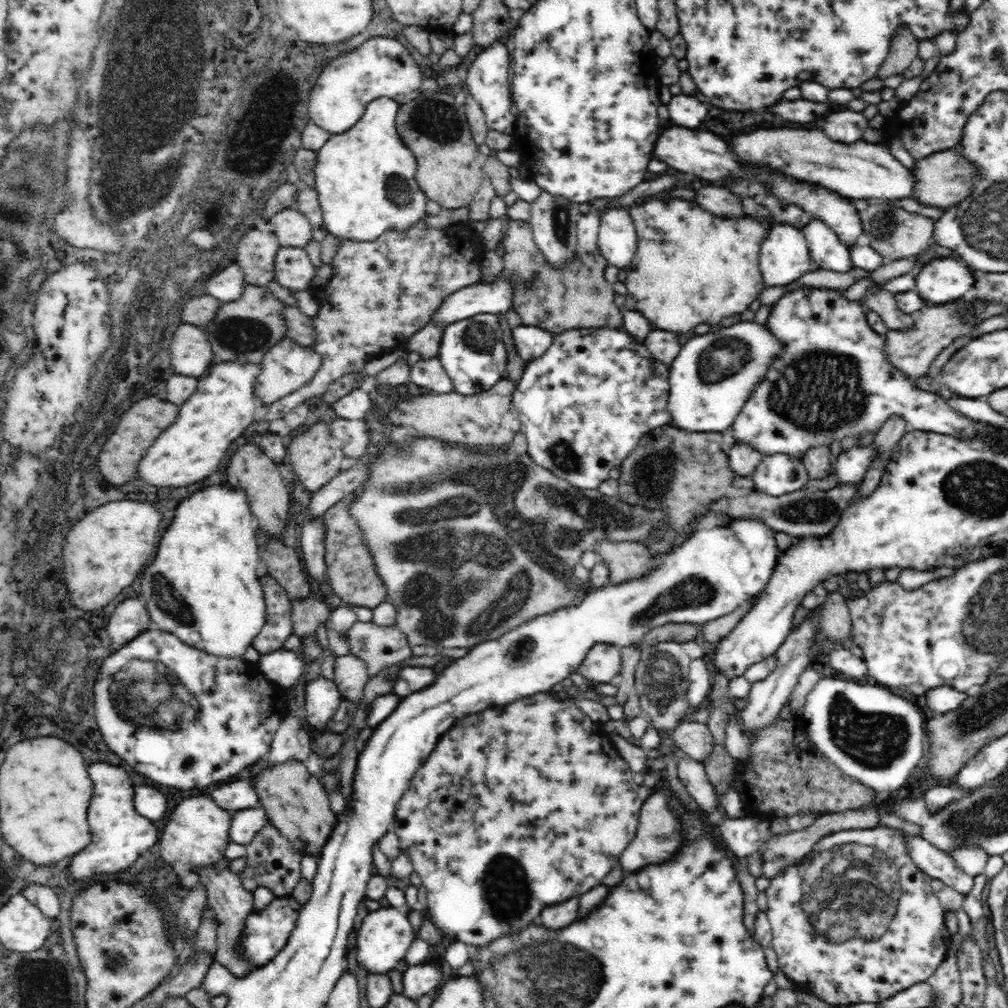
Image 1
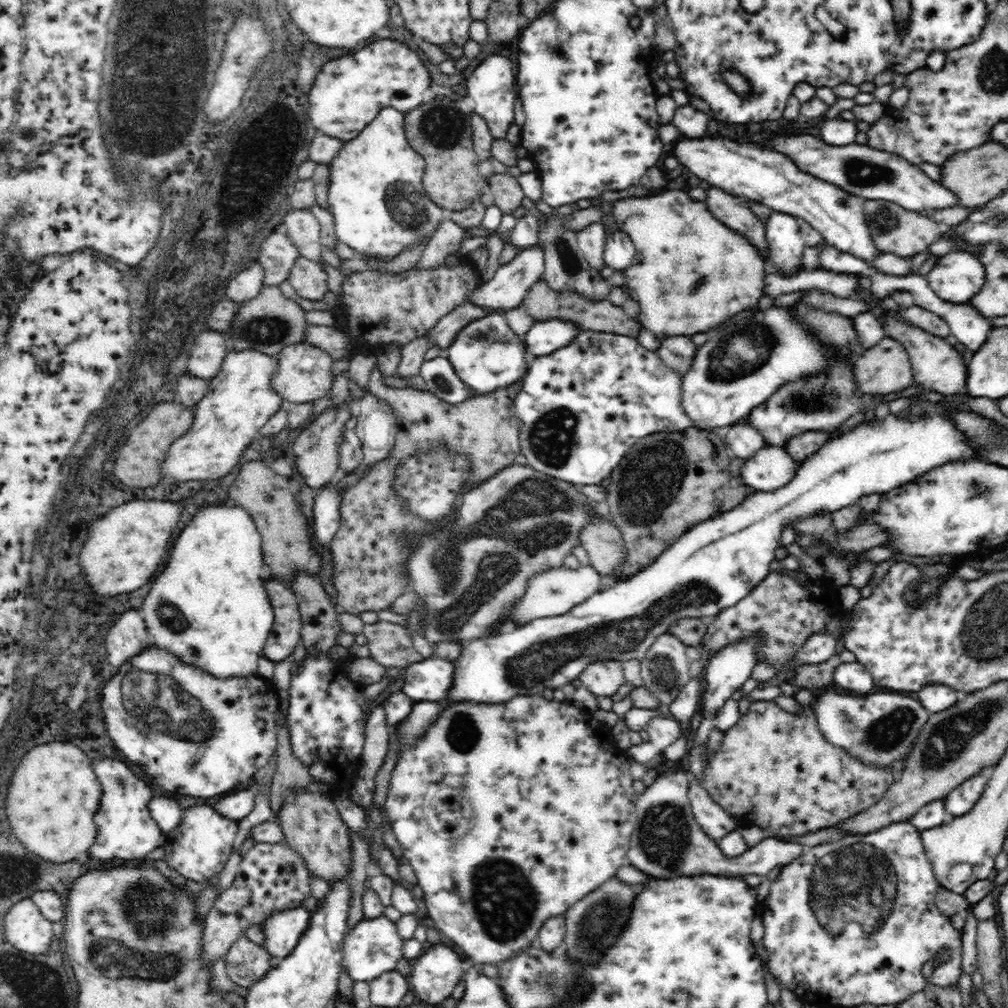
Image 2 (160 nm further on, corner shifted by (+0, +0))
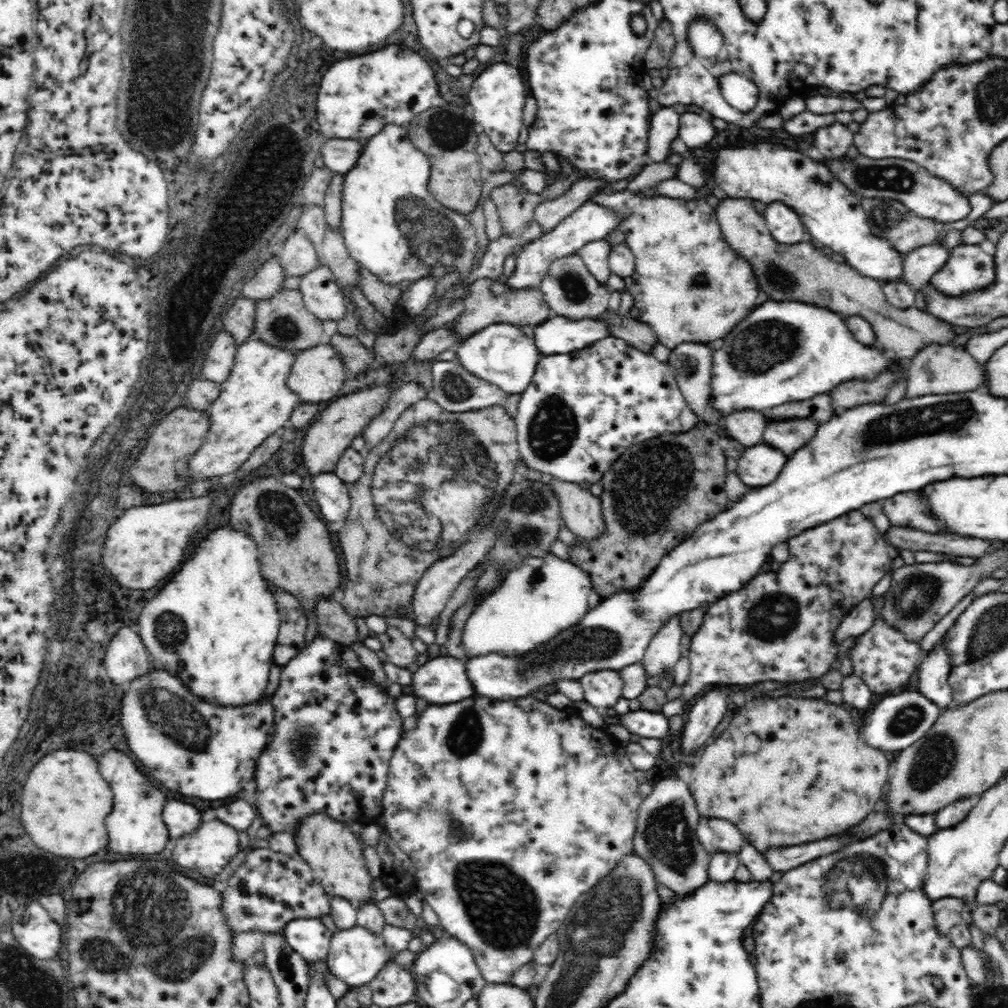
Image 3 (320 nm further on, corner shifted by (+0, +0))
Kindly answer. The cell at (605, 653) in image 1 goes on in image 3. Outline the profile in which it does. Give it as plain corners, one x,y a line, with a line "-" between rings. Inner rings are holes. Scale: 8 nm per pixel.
604,669
600,672
592,672
579,679
584,691
583,700
600,712
612,708
622,698
623,681
617,670

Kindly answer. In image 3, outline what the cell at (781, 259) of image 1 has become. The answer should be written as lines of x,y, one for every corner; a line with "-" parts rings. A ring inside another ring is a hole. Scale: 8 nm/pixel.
780,201
768,204
762,215
778,243
792,245
804,240
806,229
800,215

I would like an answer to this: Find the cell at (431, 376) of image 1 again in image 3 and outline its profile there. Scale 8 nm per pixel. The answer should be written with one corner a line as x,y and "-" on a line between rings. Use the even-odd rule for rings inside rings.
436,360
436,362
432,363
431,371
433,387
430,389
428,398
450,413
478,412
478,410
484,410
484,408
502,406
504,399
508,396
507,392
501,390
500,387
469,374
458,360

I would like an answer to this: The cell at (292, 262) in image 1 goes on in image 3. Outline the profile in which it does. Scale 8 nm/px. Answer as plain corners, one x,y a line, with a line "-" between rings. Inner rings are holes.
320,265
301,276
299,292
303,295
305,307
322,322
338,322
346,316
346,298
336,282
334,273

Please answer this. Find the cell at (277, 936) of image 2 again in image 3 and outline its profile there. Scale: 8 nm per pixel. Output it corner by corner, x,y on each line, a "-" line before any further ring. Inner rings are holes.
294,919
288,921
282,931
288,946
308,963
326,958
332,934
320,919

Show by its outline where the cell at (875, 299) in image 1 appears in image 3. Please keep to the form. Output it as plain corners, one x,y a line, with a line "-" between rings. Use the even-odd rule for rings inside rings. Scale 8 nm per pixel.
933,344
925,346
909,360
906,380
909,388
907,398
911,399
924,395
980,390
980,385
984,385
984,372
981,363
964,348

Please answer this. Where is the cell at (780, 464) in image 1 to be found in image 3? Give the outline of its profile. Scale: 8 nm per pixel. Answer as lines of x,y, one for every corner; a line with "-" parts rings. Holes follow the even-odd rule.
760,442
754,447
745,448
734,472
746,486
753,489
768,486
776,480
786,463
787,455
784,456
780,449

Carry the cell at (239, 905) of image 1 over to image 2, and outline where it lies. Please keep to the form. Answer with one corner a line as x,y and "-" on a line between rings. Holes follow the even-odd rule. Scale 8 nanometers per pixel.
244,935
229,948
225,957
225,972
230,980
244,988
251,987
275,965
274,957
264,946
256,945

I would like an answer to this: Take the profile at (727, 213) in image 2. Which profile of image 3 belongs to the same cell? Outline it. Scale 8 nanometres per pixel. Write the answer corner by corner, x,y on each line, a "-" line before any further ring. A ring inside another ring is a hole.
726,198
720,201
715,210
724,239
736,255
744,256
751,264
753,274
758,278
759,290
767,296
766,300
796,301
846,316
860,315
872,325
877,344
892,351
900,361
913,359
928,345
965,348
966,344
956,343
958,334
952,329
954,325
918,307
898,310
886,300
880,282
862,276
849,265
837,264
811,242
802,240
792,245
778,243
764,216
753,208
749,200

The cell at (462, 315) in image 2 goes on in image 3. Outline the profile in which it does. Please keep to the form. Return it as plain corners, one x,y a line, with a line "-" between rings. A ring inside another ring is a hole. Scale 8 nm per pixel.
482,278
472,283
472,294
468,296
465,311
454,321
453,330
465,338
491,324
512,324
517,327
536,326
552,316
538,288
511,288
497,280

